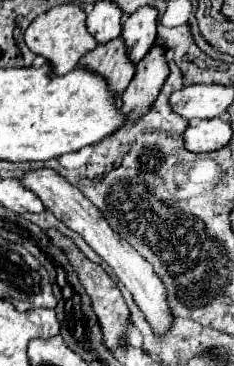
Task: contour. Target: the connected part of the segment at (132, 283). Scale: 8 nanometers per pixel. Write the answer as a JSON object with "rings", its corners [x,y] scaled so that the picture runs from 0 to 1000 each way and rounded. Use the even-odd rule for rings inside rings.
{"rings":[[[222,462],[128,467],[85,495],[103,495],[103,505],[171,538],[171,549],[188,555],[188,566],[214,571],[239,598],[256,598],[308,631],[342,637],[359,648],[359,658],[479,730],[479,740],[504,757],[504,768],[564,801],[581,833],[615,855],[615,866],[641,883],[658,915],[692,921],[735,893],[744,866],[735,866],[735,850],[726,850],[718,822],[709,822],[709,784],[692,779],[692,768],[675,762],[675,751],[650,740],[650,724],[632,713],[615,713],[598,697],[581,697],[581,686],[564,686],[564,675],[547,675],[547,664],[530,664],[530,653],[513,653],[462,620],[462,609],[444,604],[444,593],[427,587],[427,577],[410,577],[410,566],[350,533],[350,522],[333,511],[299,505],[239,467],[222,467]]]}

